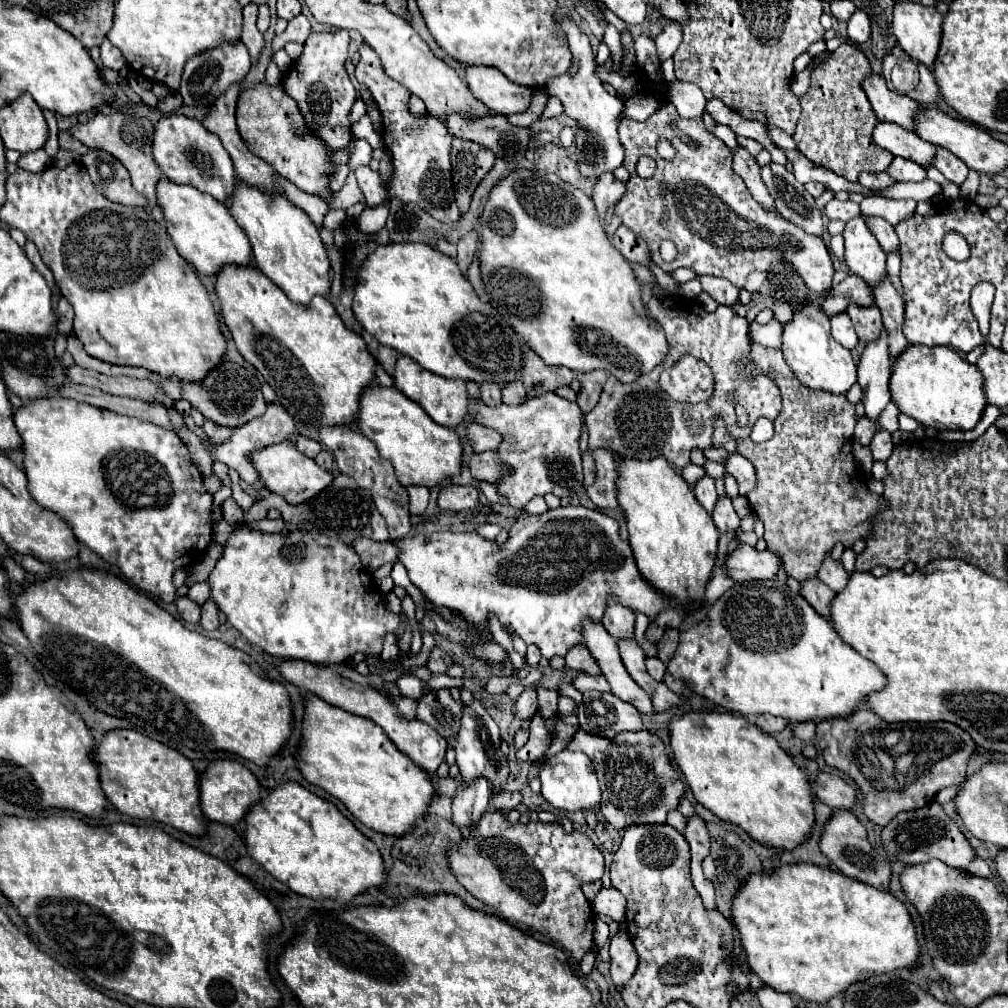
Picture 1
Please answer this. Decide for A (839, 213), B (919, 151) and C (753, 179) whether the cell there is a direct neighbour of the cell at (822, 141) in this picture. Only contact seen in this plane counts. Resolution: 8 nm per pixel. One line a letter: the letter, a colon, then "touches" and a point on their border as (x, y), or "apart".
A: apart
B: touches (877, 144)
C: apart

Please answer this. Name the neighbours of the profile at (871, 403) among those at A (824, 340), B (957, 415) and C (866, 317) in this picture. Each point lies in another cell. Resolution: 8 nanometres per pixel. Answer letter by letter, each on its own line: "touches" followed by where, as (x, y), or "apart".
A: touches (856, 374)
B: touches (888, 382)
C: touches (876, 337)

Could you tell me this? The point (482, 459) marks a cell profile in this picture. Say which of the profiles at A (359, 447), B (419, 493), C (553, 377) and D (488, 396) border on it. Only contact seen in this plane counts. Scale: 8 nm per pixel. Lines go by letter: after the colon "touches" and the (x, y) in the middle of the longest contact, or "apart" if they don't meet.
A: apart
B: apart
C: apart
D: apart

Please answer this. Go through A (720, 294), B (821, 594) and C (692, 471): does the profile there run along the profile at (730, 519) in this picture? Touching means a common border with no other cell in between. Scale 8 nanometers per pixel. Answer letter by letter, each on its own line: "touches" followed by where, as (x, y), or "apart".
A: apart
B: apart
C: apart

